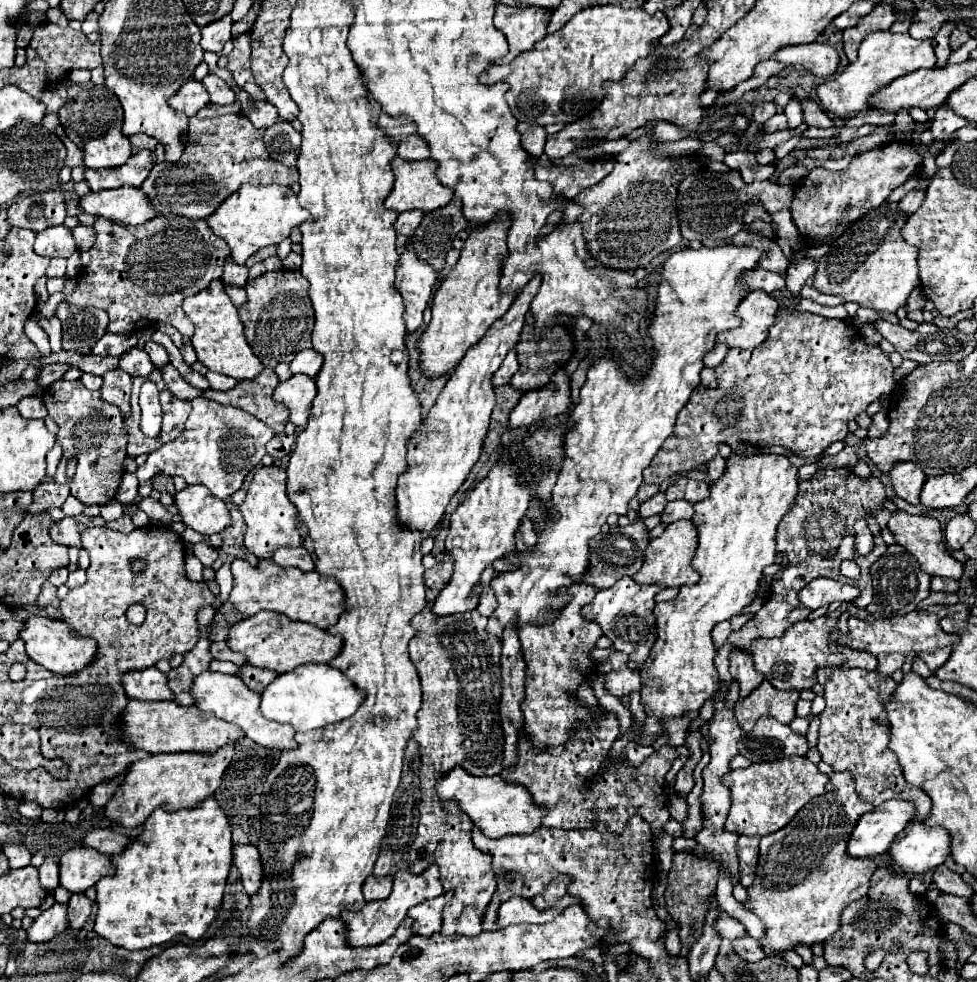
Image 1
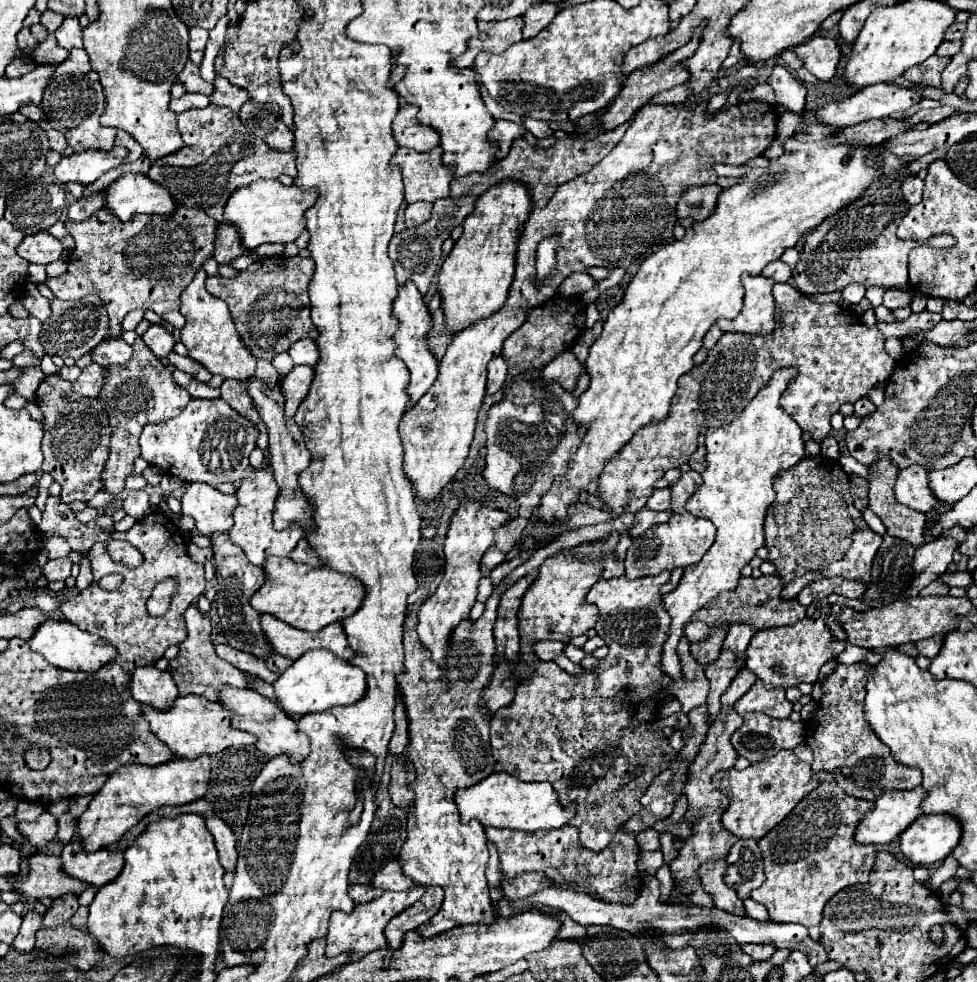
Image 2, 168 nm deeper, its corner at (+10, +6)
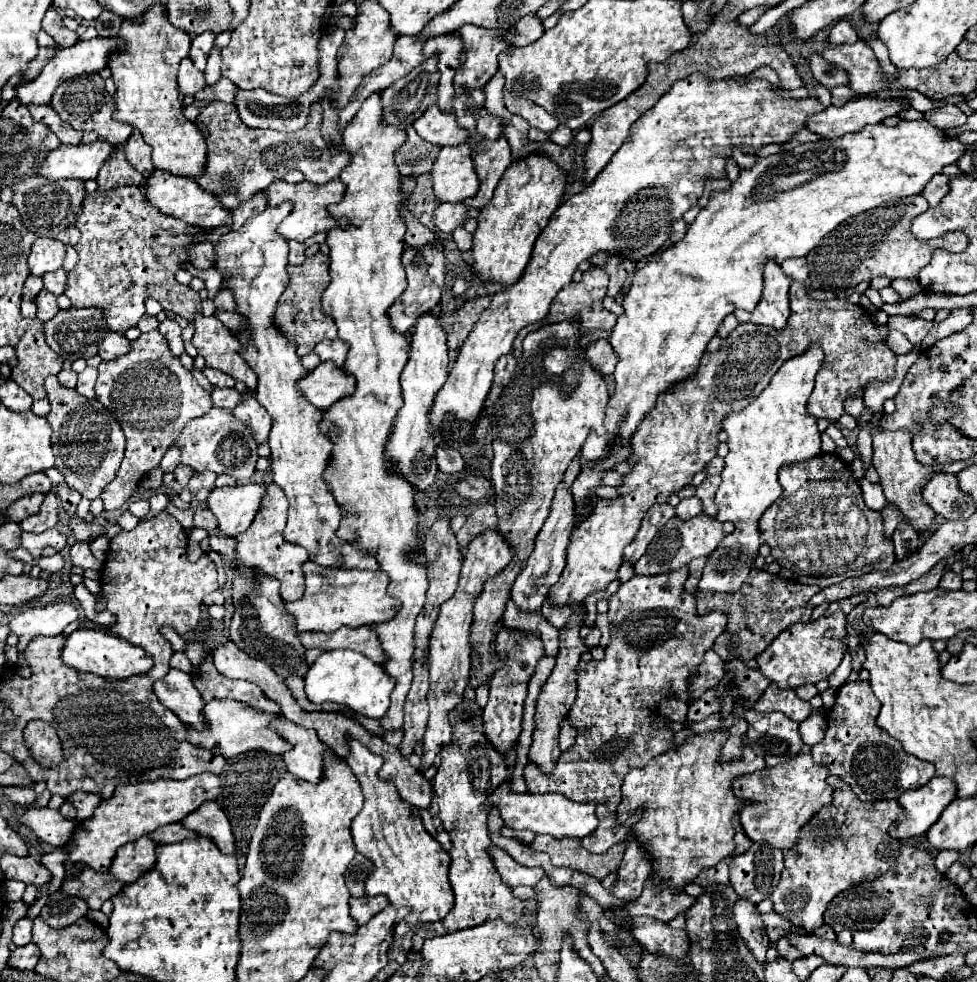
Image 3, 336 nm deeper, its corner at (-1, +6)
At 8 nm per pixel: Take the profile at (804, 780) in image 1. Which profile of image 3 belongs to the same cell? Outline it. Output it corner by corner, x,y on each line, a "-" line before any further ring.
799,753
789,763
783,763
777,767
765,767
761,771
755,771
751,775
743,775
743,777
735,779
733,791
741,801
745,801
745,809
741,811
741,827
743,827
745,835
751,841
765,841
779,849
789,849
791,845
795,845
795,841
799,841
799,829
803,829
803,825
807,821
811,821
811,817
821,807
831,803
833,787
827,785
827,781
825,781
827,777
829,777
829,771
823,765
817,765
811,755

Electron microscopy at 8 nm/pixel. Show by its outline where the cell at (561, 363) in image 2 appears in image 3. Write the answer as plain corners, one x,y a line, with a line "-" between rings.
597,339
589,345
587,349
587,359
603,373
603,375
611,375
615,369
615,363
619,361
619,357
615,355
615,351
611,349
611,343
607,339

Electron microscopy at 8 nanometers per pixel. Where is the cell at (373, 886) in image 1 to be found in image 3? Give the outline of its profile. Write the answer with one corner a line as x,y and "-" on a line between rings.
377,895
377,897
357,897
349,901
349,913
355,919
357,925
365,925
373,915
383,911
387,907
387,897

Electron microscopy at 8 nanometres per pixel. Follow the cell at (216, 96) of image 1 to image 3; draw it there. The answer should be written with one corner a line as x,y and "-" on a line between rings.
185,57
179,65
177,87
179,87
179,93
183,93
183,95
195,95
203,87
207,87
205,79
203,79
203,73
199,69
195,69
195,65
189,57

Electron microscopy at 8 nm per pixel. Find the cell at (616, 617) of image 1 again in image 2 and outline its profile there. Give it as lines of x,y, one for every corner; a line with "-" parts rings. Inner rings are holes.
660,573
660,575
656,575
656,577
640,577
640,579
634,579
634,581
630,581
630,579
626,579
626,577
600,579
600,581
588,591
586,601
592,603
592,605
596,605
598,611
600,611
600,621
596,623
594,629
596,629
596,633
606,641
606,645
608,645
610,651
608,651
608,655
600,661
600,665
598,665
598,669
594,671
594,675
592,675
592,677
576,679
576,677
570,677
566,671
562,671
554,661
550,661
550,663
540,663
538,669
534,671
534,675
530,677
530,681
526,681
526,683
522,683
522,685
516,687
516,695
514,695
514,699
512,699
512,703
506,705
506,707
502,707
502,709
498,709
496,715
494,715
492,721
490,721
490,739
492,739
494,771
506,771
506,773
518,777
520,781
548,781
548,783
552,783
552,787
554,787
554,791
556,791
556,795
558,795
558,799
560,799
560,805
564,805
564,807
574,807
574,809
576,809
576,817
574,817
568,825
578,827
578,831
580,831
580,843
582,843
586,849
592,849
592,851
602,851
602,849
612,841
616,829
618,829
624,821
628,821
628,817
636,815
636,813
642,809
640,797
646,793
646,789
650,787
652,779
657,774
666,770
669,763
678,755
678,752
676,752
669,743
664,743
665,741
667,742
668,739
661,731
650,731
650,729
648,729
650,723
656,719
656,711
654,711
654,709
658,709
658,703
660,703
664,697
676,697
676,699
682,703
684,711
690,711
690,709
694,709
694,707
700,707
700,705
706,701
706,695
708,695
708,679
706,679
706,675
704,675
704,671
702,671
702,665
700,665
698,661
694,661
694,657
692,657
690,653
686,653
686,659
682,661
684,679
674,681
674,679
670,679
668,675
664,675
664,673
660,671
660,665
658,665
658,663
660,663
660,651
662,651
664,639
668,637
668,613
666,613
664,607
662,607
660,585
666,583
668,579
670,579
670,573
-
639,766
643,767
641,776
644,778
636,778
636,785
634,785
634,787
620,789
620,785
624,783
624,779
626,779
628,775
632,775
634,770
638,769

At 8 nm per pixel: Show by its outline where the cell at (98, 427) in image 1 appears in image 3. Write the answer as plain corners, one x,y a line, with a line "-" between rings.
55,375
45,379
45,391
51,403
47,421
53,427
53,453
57,457
55,467
63,473
71,489
79,491
87,499
97,499
113,481
123,459
125,435
121,425
97,399
87,399
75,389
63,389

